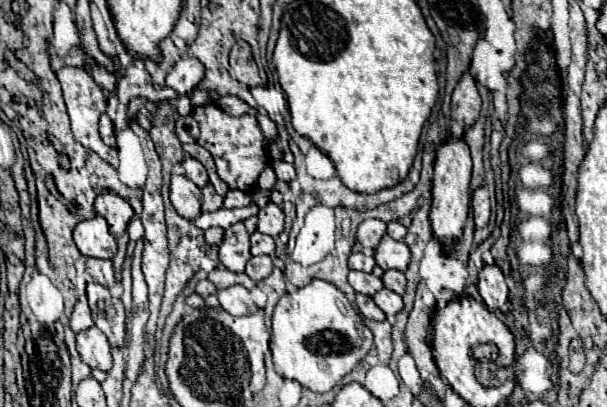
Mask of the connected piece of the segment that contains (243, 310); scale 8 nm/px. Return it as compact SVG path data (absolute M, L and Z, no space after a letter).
M238 284L220 290L218 300L220 300L220 306L232 316L244 316L244 314L258 310L258 306L250 298L250 292Z

